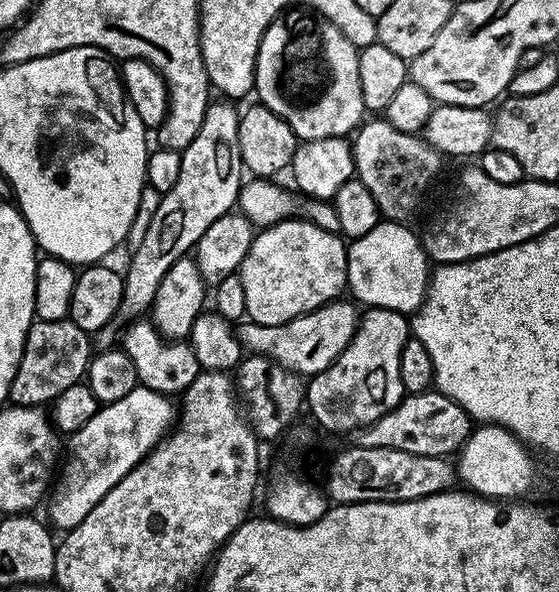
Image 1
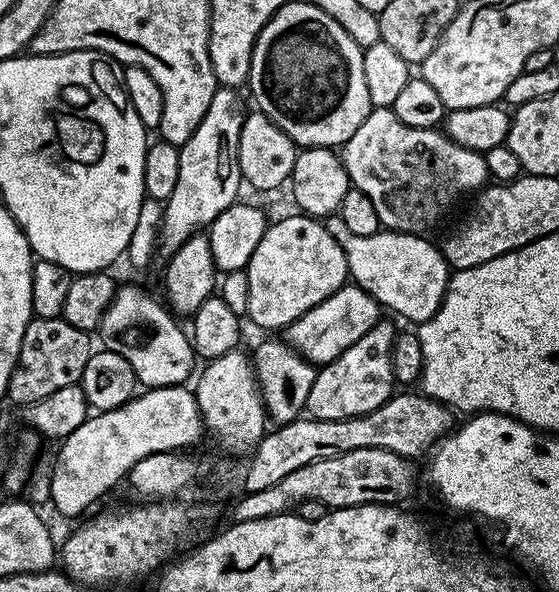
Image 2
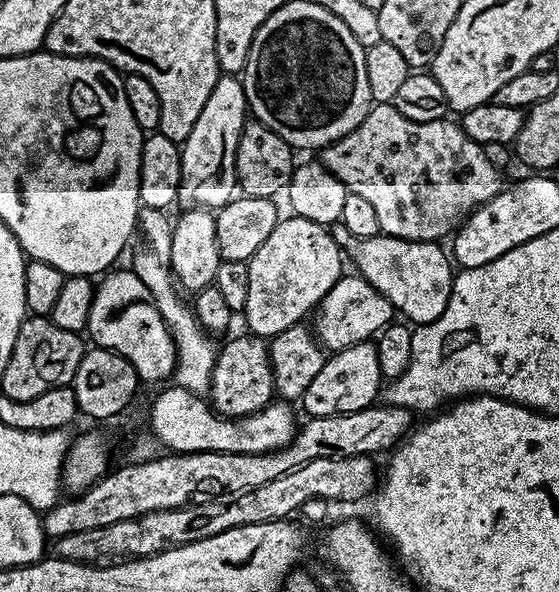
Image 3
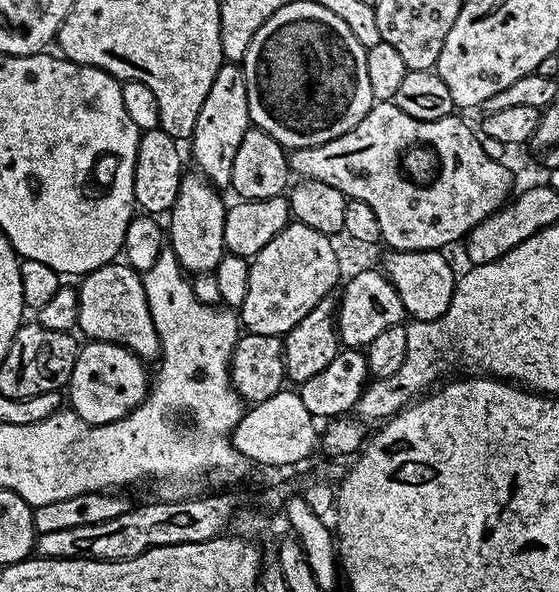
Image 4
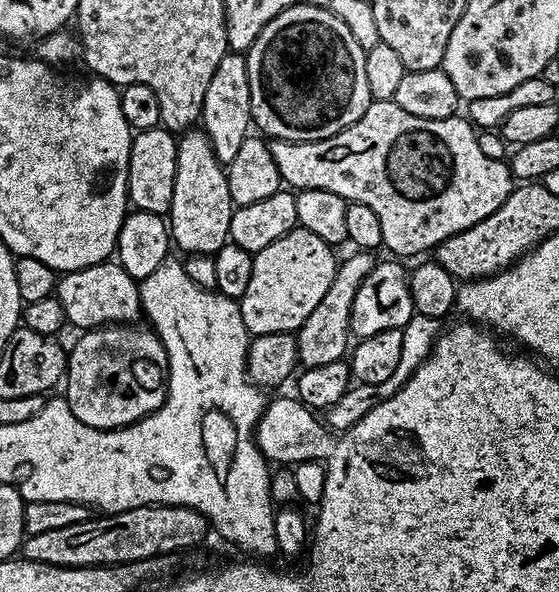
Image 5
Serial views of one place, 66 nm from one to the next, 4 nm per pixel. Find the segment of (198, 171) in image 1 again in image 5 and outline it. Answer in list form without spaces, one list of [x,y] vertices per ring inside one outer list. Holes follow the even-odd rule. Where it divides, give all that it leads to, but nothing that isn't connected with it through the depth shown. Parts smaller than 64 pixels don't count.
[[[229,50],[222,58],[222,62],[218,62],[218,70],[214,70],[214,78],[210,78],[210,87],[206,89],[202,113],[202,131],[207,134],[214,154],[221,164],[228,165],[234,154],[238,154],[242,142],[250,135],[252,123],[248,61],[241,53]]]

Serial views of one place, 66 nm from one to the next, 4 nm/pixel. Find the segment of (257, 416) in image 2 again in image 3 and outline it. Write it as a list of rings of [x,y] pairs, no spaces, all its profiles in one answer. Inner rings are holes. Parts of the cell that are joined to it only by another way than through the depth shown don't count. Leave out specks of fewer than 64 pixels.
[[[243,334],[219,345],[214,370],[210,404],[222,417],[253,415],[274,400],[276,383],[268,353],[268,340],[262,336]]]

